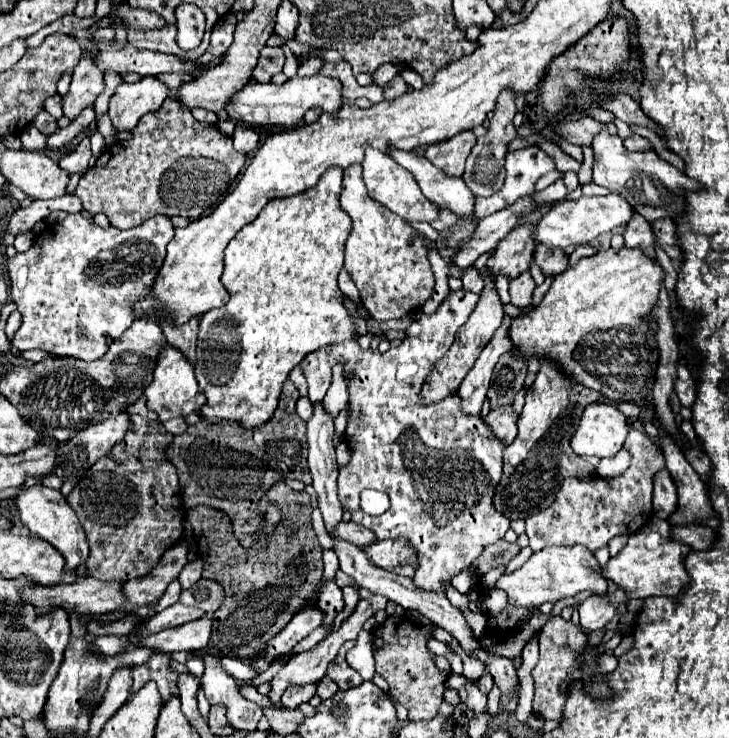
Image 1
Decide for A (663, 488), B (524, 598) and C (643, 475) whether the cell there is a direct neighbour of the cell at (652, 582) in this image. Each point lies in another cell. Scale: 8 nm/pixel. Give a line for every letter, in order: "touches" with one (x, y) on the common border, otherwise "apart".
A: touches (657, 516)
B: touches (601, 574)
C: touches (641, 526)

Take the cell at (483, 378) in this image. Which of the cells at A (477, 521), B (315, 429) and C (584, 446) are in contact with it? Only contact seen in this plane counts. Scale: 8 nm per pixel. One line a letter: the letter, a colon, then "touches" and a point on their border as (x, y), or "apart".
A: touches (461, 408)
B: apart
C: apart

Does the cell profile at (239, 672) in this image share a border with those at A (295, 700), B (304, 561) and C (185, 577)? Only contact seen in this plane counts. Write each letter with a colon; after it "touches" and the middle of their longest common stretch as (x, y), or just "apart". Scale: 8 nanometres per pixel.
A: apart
B: touches (236, 657)
C: apart

